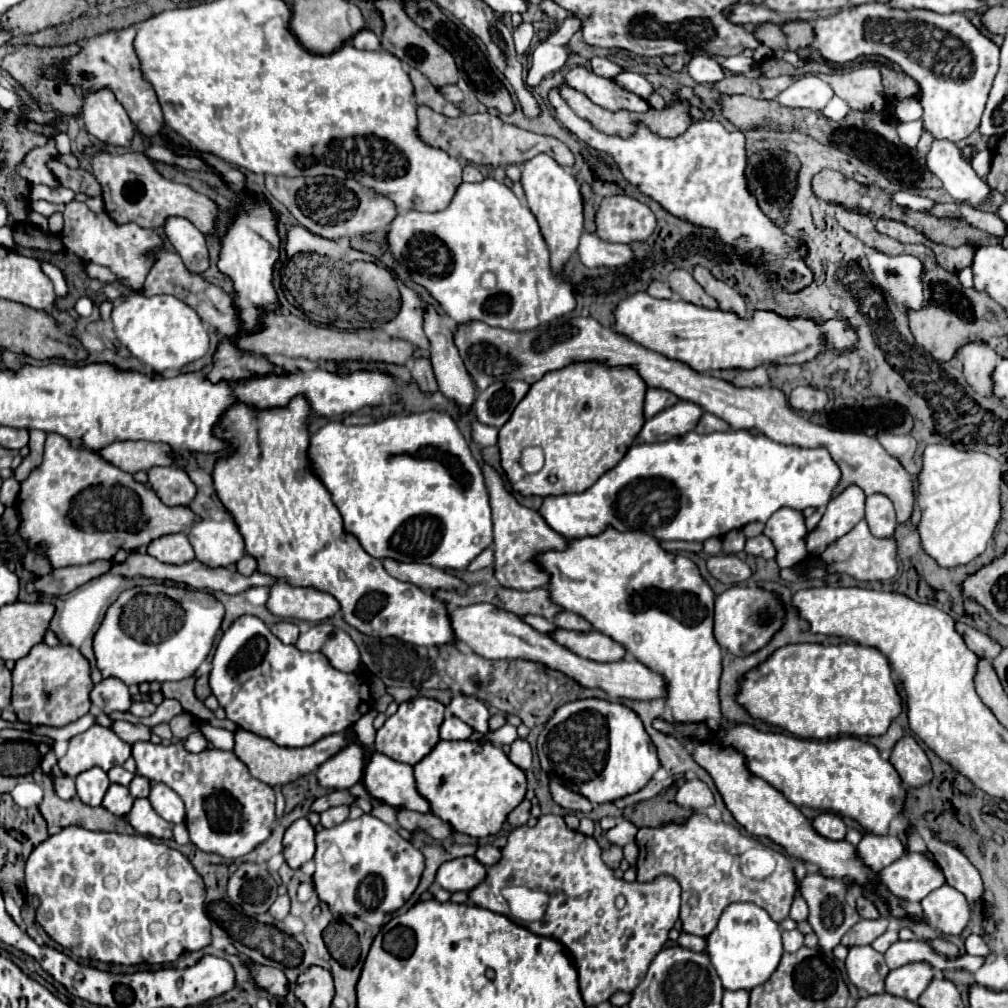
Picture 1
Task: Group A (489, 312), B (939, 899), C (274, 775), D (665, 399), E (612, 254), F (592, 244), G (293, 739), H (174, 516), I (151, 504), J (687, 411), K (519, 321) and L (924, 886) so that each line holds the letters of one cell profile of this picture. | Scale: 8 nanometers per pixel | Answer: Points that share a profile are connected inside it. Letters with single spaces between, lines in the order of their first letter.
A K
B
C
D
E F
G
H I
J
L

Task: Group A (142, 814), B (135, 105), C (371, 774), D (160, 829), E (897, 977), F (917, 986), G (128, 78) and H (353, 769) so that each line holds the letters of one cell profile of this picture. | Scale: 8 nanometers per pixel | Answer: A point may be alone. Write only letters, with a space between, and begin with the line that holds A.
A D
B G
C
E F
H

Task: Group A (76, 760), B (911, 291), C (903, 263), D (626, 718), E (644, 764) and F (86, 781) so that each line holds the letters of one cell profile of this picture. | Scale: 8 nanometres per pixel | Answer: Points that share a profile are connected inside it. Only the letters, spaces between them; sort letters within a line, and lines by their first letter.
A
B C
D E
F

